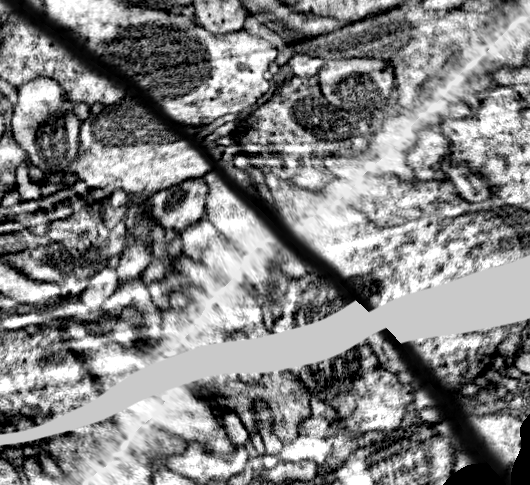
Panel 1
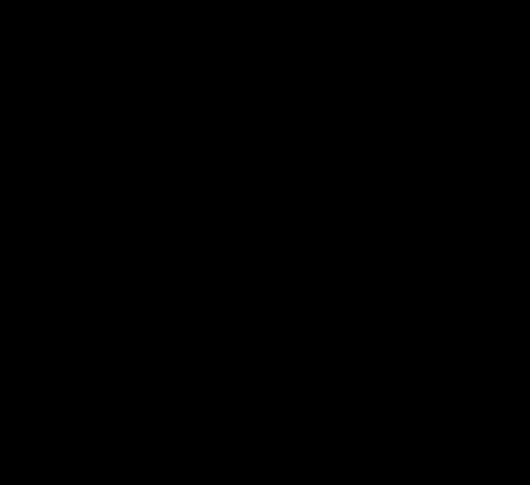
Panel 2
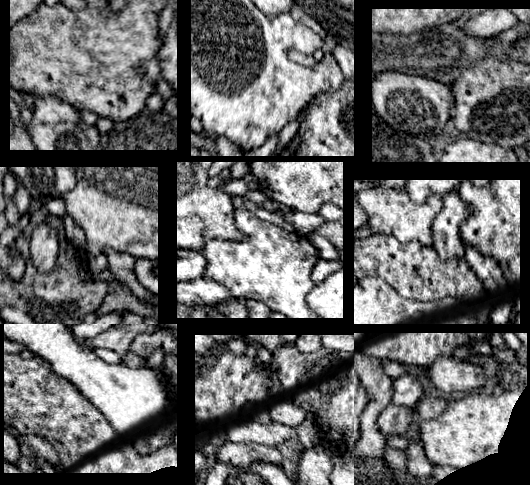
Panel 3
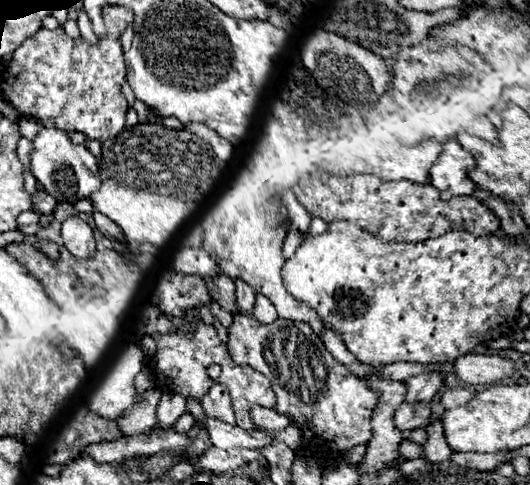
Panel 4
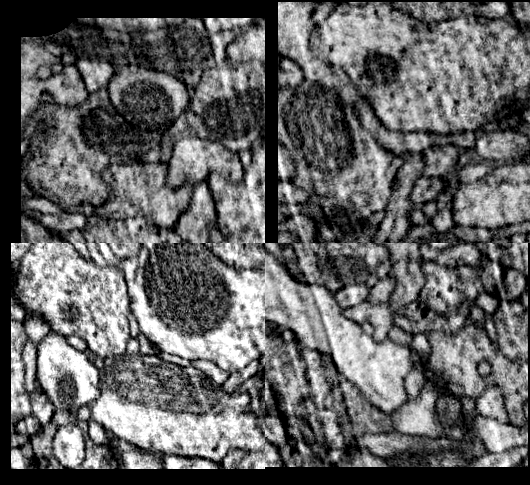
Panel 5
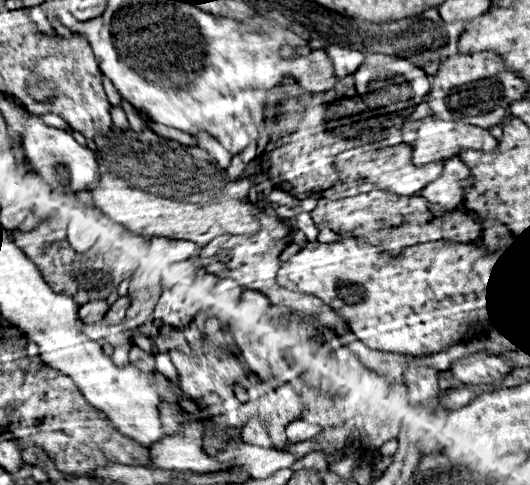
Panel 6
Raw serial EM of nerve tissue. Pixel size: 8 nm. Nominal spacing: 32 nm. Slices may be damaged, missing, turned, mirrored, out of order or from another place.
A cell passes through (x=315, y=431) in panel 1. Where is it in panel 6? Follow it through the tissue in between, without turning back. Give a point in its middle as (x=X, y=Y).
(x=298, y=432)

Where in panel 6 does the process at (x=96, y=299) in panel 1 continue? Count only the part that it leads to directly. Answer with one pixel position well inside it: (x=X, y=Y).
(x=90, y=312)

